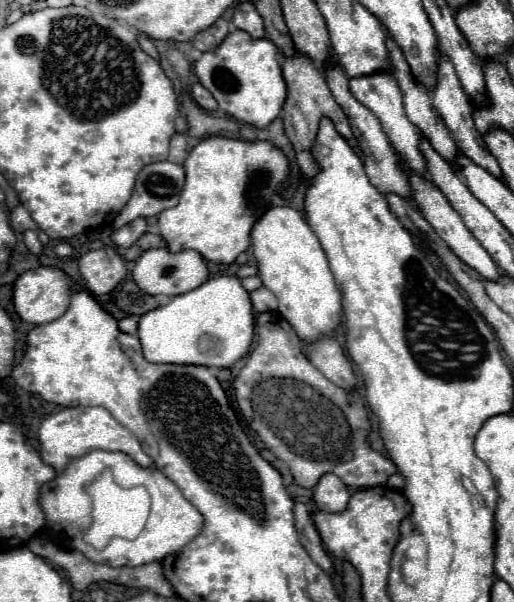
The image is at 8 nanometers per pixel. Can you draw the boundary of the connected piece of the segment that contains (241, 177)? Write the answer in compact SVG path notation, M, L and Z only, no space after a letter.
M209 136L189 152L183 168L187 172L187 180L181 190L179 204L159 214L159 230L161 238L167 242L167 250L181 252L191 248L197 250L207 262L233 264L235 258L249 248L251 226L267 210L267 206L271 204L271 196L283 190L285 178L289 174L289 160L269 142L245 142L229 140L223 136Z

